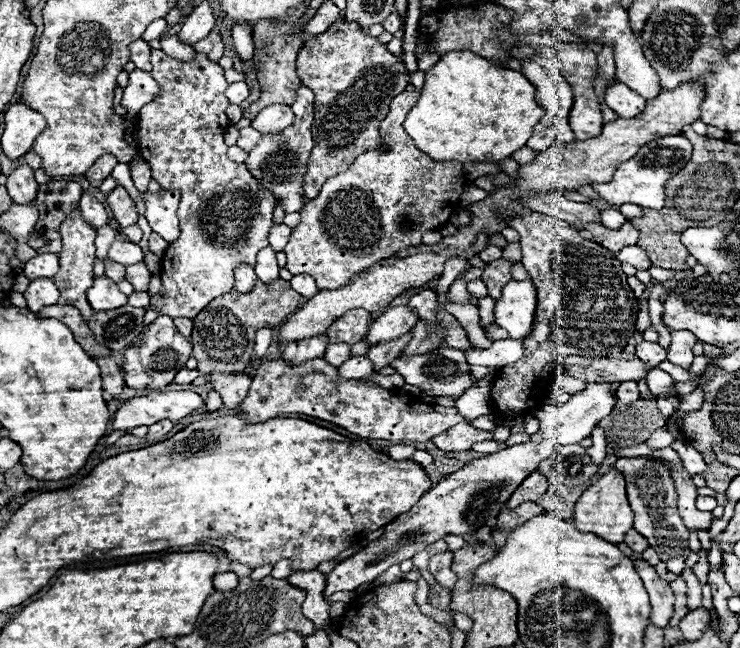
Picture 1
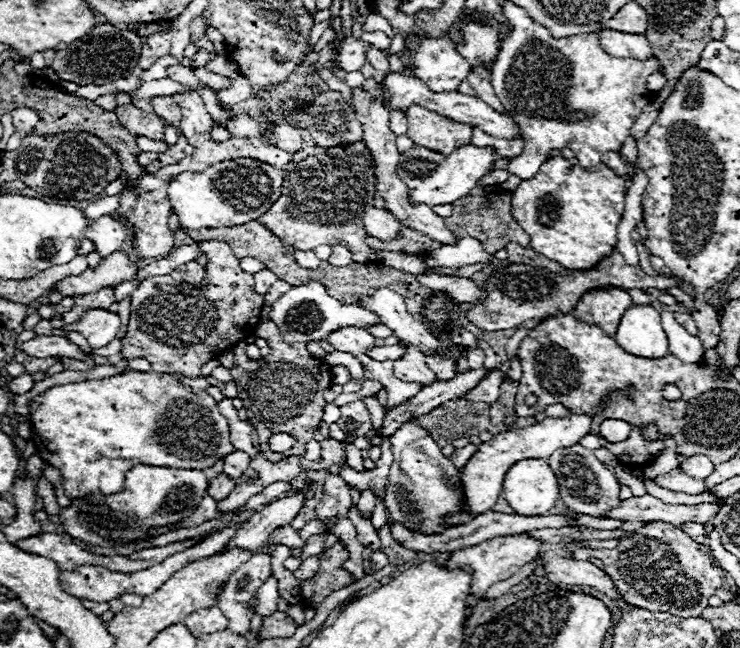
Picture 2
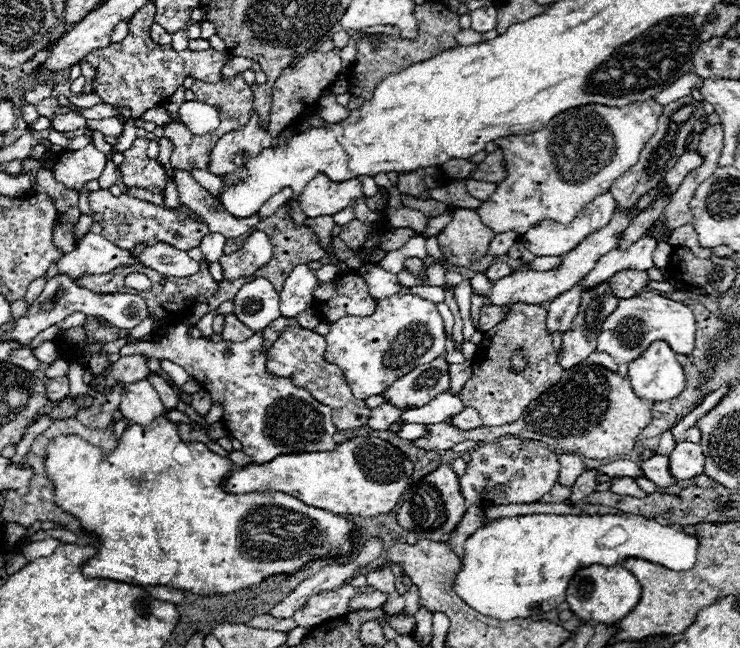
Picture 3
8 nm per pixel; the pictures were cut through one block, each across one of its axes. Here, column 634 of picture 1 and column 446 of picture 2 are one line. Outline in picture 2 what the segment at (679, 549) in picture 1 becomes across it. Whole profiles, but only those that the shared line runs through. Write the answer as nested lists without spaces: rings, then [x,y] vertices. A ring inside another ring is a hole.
[[[416,418],[404,422],[392,436],[394,462],[388,474],[388,488],[384,506],[388,508],[394,522],[422,534],[440,534],[446,528],[466,524],[476,514],[464,512],[464,494],[460,482],[460,470],[442,454],[430,432],[416,424]]]

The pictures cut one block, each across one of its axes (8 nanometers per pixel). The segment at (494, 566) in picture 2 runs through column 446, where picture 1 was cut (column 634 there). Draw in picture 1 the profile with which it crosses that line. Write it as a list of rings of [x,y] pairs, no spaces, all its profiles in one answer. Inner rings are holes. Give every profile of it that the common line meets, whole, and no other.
[[[634,560],[634,568],[640,574],[648,594],[650,594],[650,622],[658,628],[668,626],[668,620],[672,618],[674,612],[674,592],[668,586],[666,580],[660,578],[654,566],[650,566],[644,560]]]

